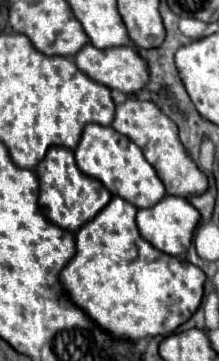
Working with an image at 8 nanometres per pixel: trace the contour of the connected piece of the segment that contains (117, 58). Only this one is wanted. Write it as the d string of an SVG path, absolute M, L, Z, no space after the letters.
M86 44L74 56L74 62L92 80L108 86L110 90L116 88L128 96L142 90L142 86L148 82L146 62L132 46L100 50Z

